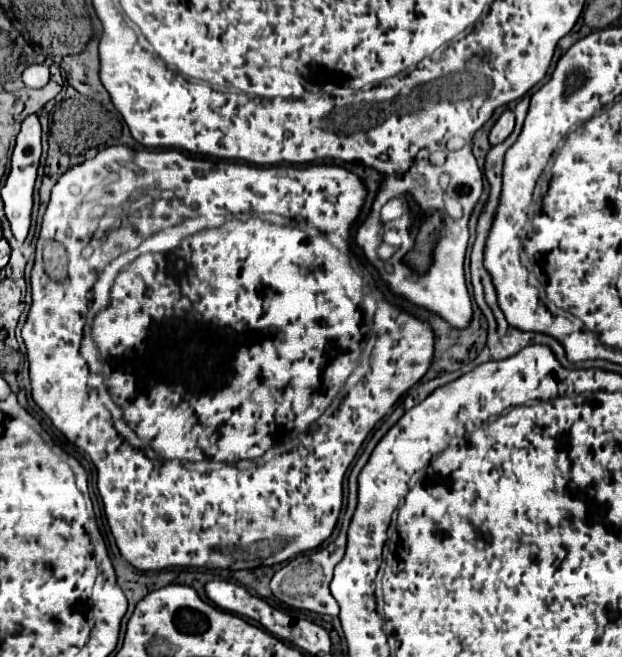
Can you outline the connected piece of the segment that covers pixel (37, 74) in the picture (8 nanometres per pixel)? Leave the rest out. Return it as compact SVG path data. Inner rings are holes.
M29 65L22 74L22 80L27 87L43 87L49 81L49 67L45 65Z

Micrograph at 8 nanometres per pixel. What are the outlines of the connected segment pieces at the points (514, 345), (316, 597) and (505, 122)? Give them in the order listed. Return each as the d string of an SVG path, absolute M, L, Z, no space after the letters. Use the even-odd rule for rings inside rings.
M473 289L473 297L475 297L479 309L483 311L483 315L489 319L489 337L487 337L485 349L479 353L479 365L485 363L485 361L507 359L507 357L519 353L527 345L543 343L543 345L549 345L553 349L553 353L561 361L561 365L567 365L569 369L577 367L571 361L567 361L563 345L555 337L545 335L545 333L527 333L527 331L521 331L521 329L513 329L507 321L503 321L503 317L499 317L487 305L485 293L481 293L481 289Z
M384 422L379 429L372 433L362 454L357 459L348 476L349 494L347 508L337 539L335 539L335 541L331 541L329 545L325 545L325 547L323 547L323 549L319 549L319 551L313 551L313 553L303 553L303 555L293 557L291 561L287 561L287 563L285 563L285 565L283 565L283 567L281 567L281 569L273 575L273 579L271 579L271 591L273 591L273 595L275 595L279 601L283 601L285 605L295 607L295 609L315 611L315 613L339 615L339 605L337 605L337 601L335 601L335 599L331 597L331 593L329 593L329 583L331 583L331 577L333 577L333 569L335 569L335 565L341 561L341 557L343 557L343 553L345 553L346 550L347 532L358 501L358 476L362 468L367 463L373 449L390 428L391 425Z
M511 109L503 111L503 115L497 119L497 123L491 129L491 135L489 135L491 145L499 145L501 141L505 141L513 133L513 125L515 125L515 113Z

